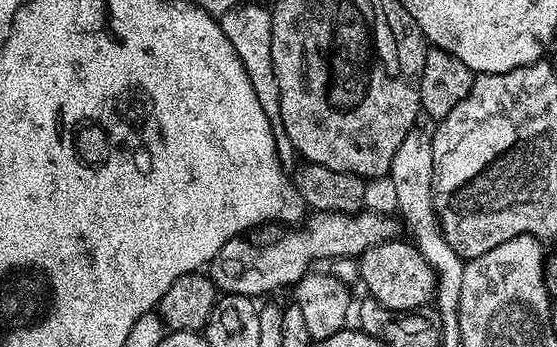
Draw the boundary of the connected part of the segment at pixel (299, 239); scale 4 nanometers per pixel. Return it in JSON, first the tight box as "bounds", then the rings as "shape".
{"bounds":[210,210,398,298],"shape":[[[361,210],[355,214],[313,211],[311,215],[312,217],[305,222],[304,228],[296,228],[293,232],[278,237],[273,244],[264,244],[261,248],[256,244],[251,244],[248,240],[244,240],[248,238],[237,238],[226,242],[226,246],[222,246],[222,250],[218,250],[218,254],[212,259],[210,265],[212,285],[221,293],[229,296],[261,298],[260,296],[274,291],[275,288],[284,288],[287,284],[295,286],[303,279],[305,273],[313,267],[311,264],[315,260],[336,260],[339,256],[358,258],[370,246],[378,246],[387,240],[395,240],[398,236],[398,232],[396,232],[397,221],[395,219],[392,221],[388,217],[391,215],[380,210]]]}

